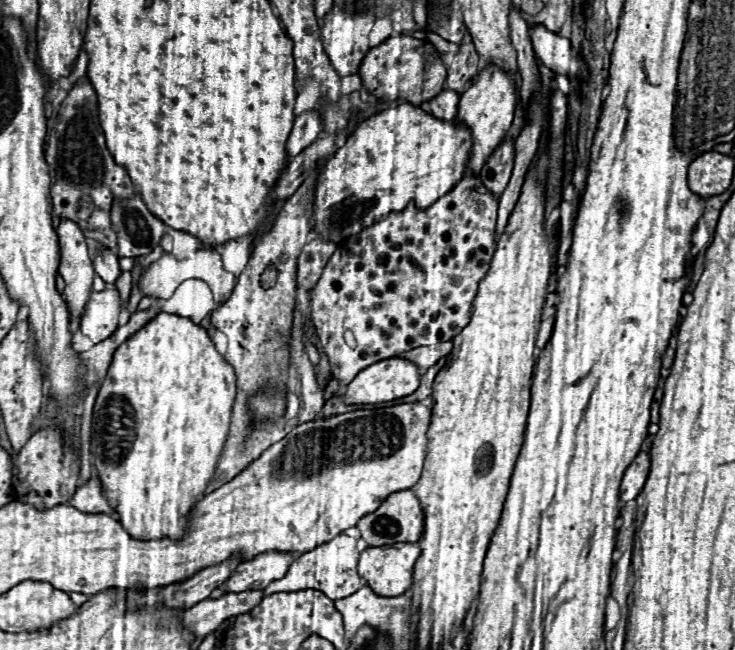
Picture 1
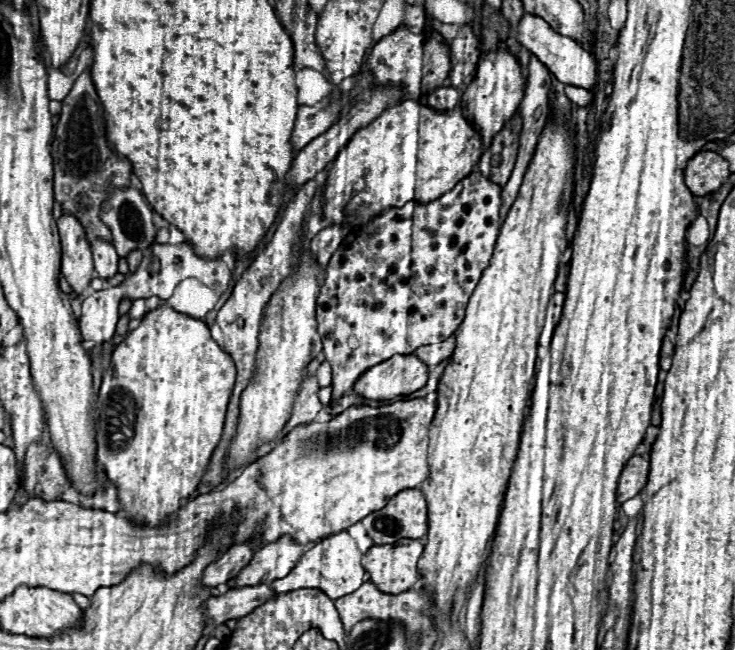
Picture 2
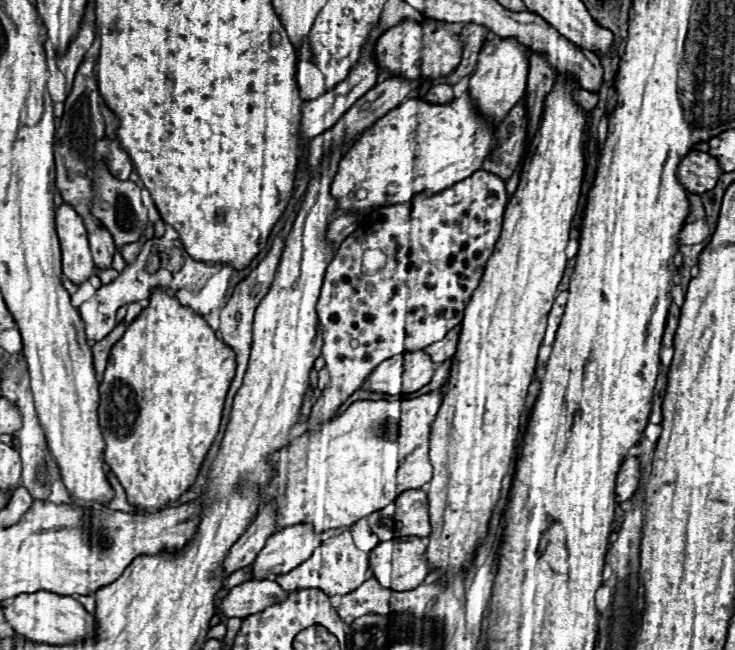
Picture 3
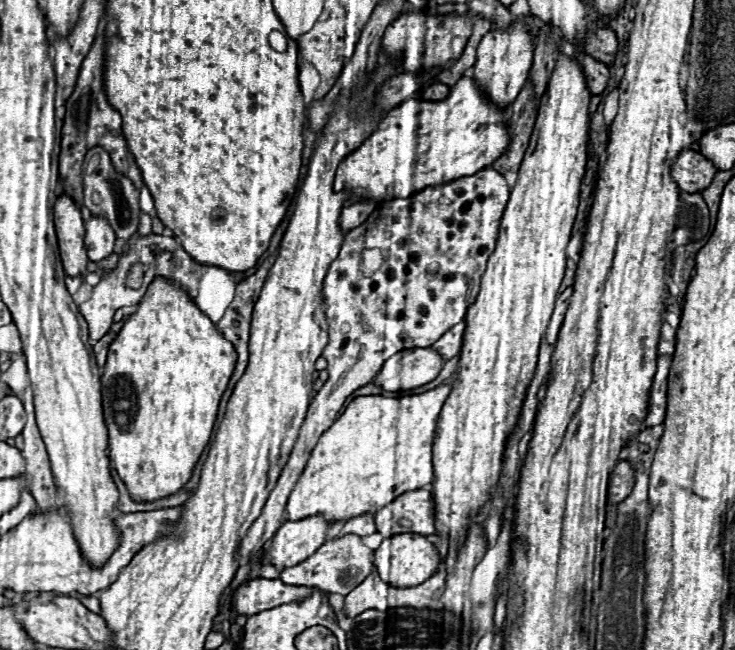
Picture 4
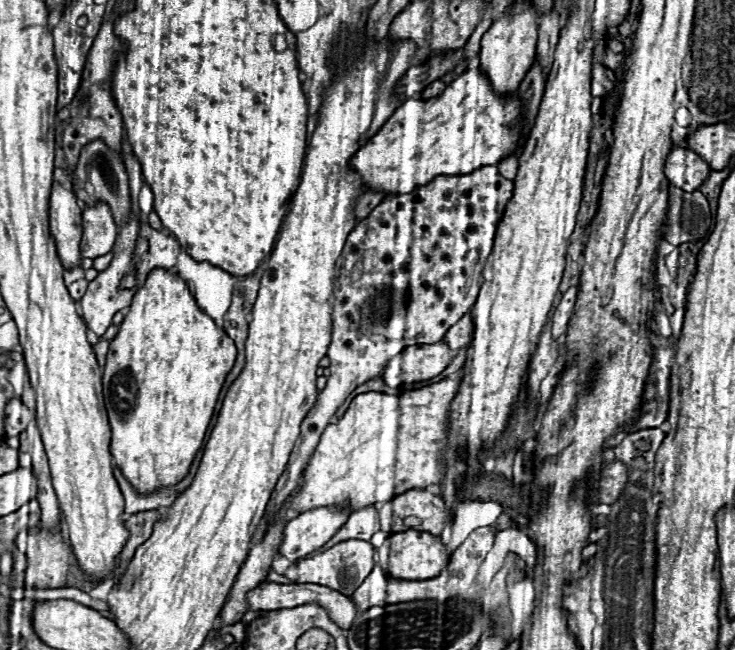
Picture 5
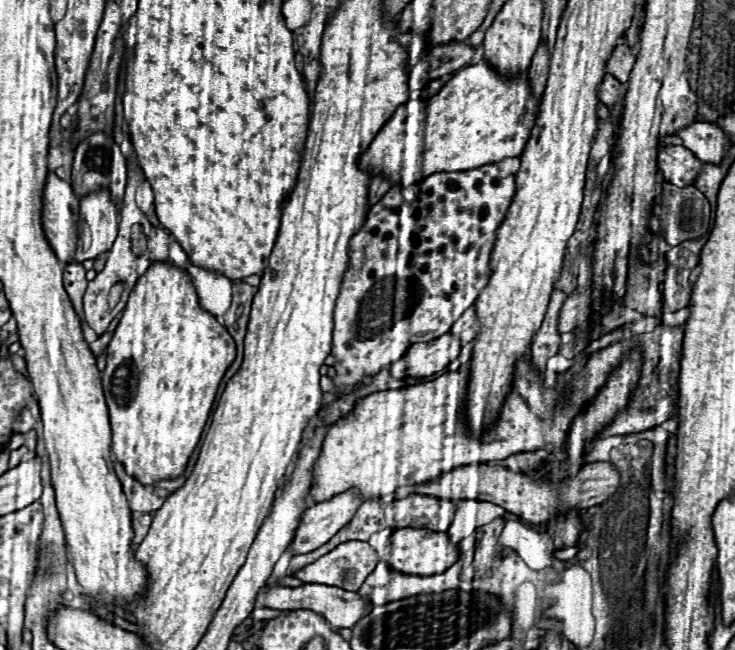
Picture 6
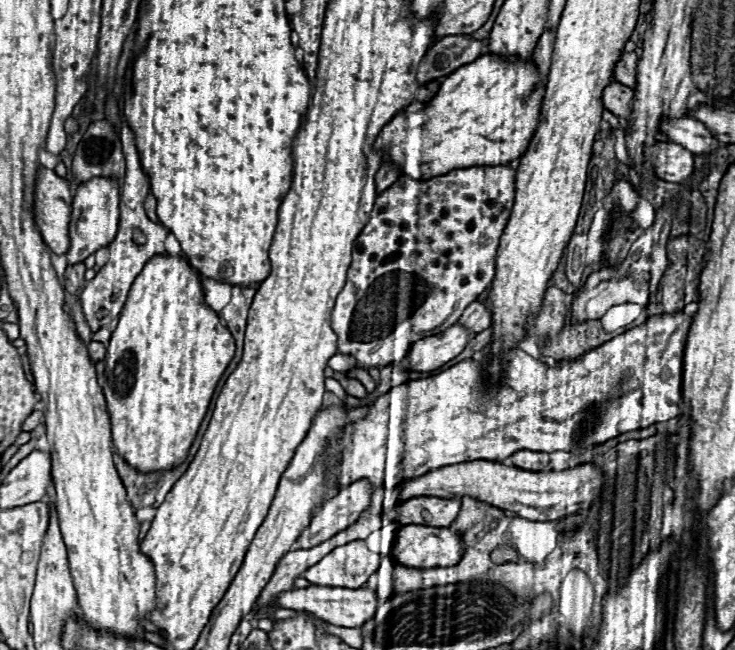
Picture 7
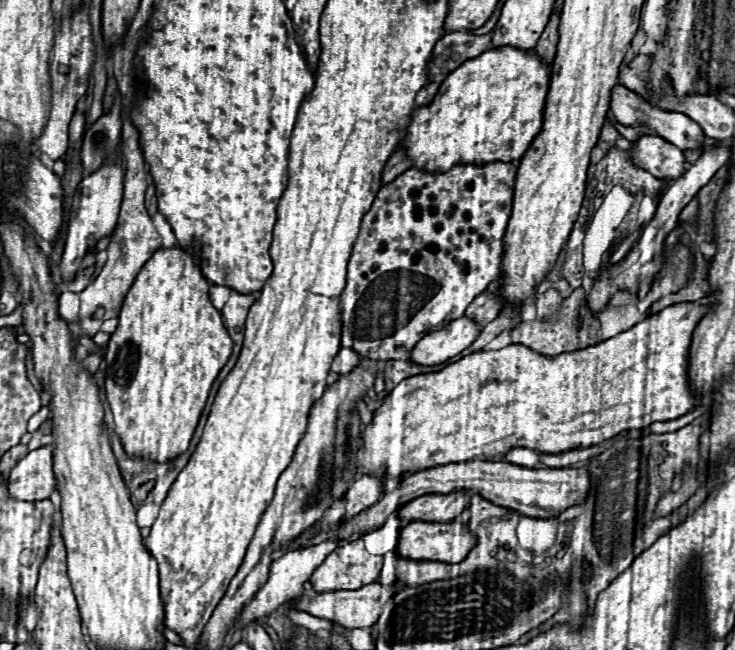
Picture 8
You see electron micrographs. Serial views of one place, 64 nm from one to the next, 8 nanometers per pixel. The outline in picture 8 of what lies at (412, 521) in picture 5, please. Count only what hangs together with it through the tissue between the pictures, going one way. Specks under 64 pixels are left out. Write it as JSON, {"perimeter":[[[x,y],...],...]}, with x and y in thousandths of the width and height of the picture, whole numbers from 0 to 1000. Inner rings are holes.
{"perimeter":[[[615,757],[615,760],[580,760],[574,766],[563,766],[563,772],[552,772],[539,786],[537,794],[547,800],[574,800],[574,803],[615,803],[620,794],[631,788],[637,778],[639,760]]]}

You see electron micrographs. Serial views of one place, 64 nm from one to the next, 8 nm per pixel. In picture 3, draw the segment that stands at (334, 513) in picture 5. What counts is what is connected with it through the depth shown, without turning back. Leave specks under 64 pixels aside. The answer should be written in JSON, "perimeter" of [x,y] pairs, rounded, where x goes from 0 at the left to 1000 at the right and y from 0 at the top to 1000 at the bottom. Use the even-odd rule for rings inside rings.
{"perimeter":[[[414,806],[395,809],[370,822],[362,831],[362,840],[351,849],[346,868],[340,871],[343,892],[389,883],[389,877],[397,877],[400,871],[405,871],[405,865],[422,858],[422,852],[433,840],[435,822]]]}

